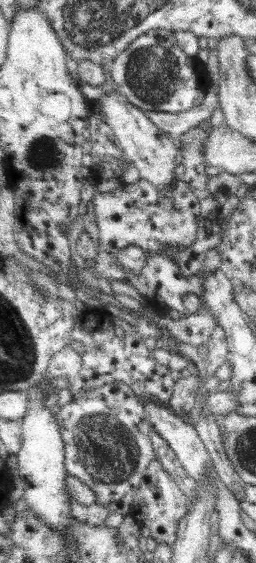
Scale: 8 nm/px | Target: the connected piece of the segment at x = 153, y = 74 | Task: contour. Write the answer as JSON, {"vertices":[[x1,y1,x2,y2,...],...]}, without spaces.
{"vertices":[[161,27,140,34,125,50,119,51,107,69,107,73,108,85,114,87,115,91,121,91,131,104,144,112,165,112,169,114,186,111,201,104,207,82,211,80,209,68,200,63,199,57,187,57,175,40,174,33]]}

